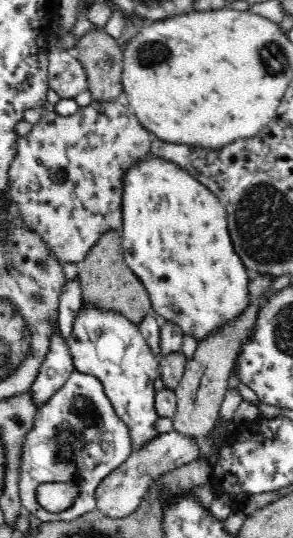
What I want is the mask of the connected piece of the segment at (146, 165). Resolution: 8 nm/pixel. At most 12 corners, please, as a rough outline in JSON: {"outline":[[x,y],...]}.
{"outline":[[151,153],[122,175],[125,264],[202,341],[248,305],[226,210]]}

